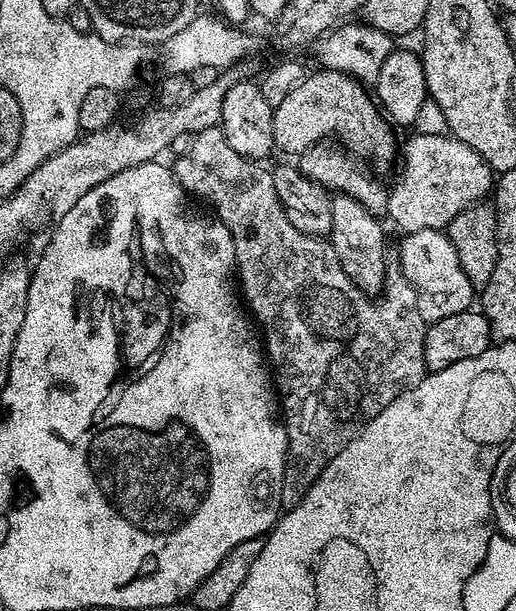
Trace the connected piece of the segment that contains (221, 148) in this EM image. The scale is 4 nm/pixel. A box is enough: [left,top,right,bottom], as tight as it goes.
[172,126,401,508]

